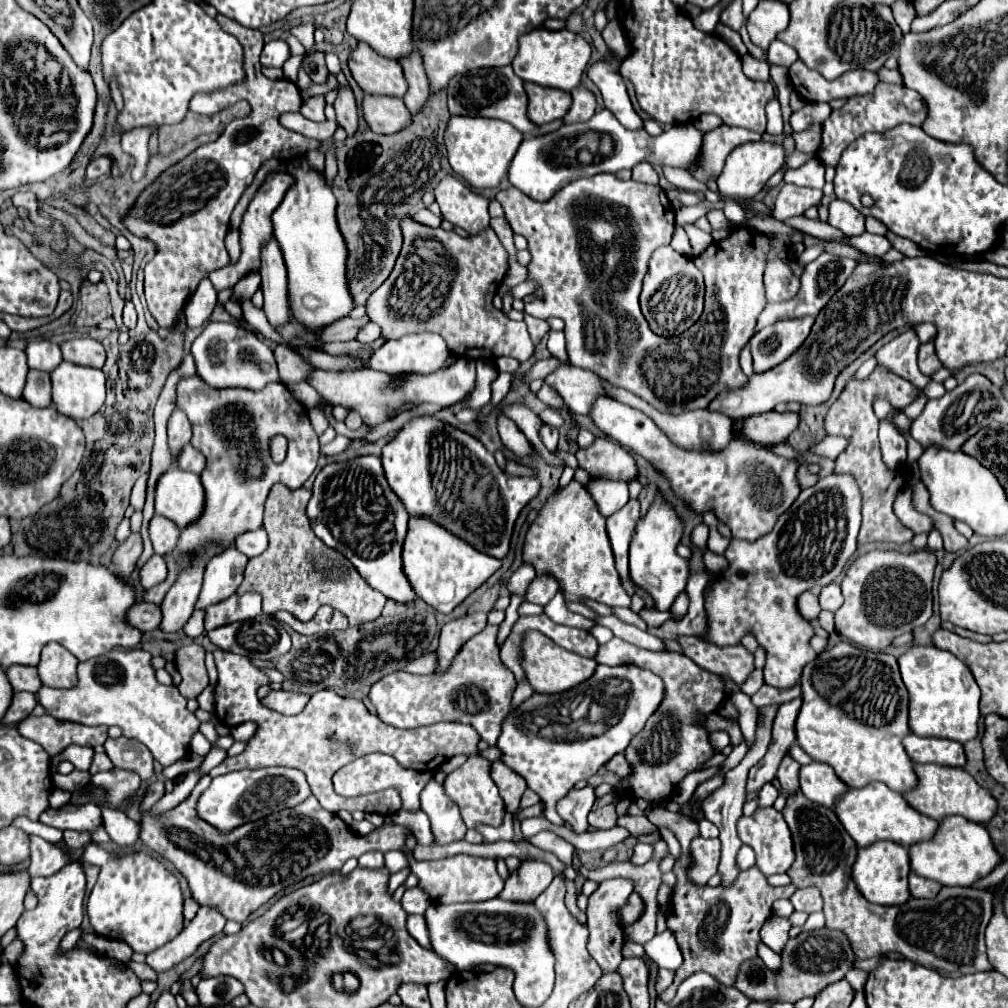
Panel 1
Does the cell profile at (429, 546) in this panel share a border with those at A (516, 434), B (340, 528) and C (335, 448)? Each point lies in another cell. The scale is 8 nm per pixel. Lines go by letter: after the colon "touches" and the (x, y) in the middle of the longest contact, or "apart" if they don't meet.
A: apart
B: touches (402, 561)
C: apart

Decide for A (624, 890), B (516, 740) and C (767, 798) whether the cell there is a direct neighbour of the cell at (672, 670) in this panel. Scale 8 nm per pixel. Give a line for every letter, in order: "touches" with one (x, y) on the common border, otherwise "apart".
A: apart
B: touches (658, 705)
C: apart

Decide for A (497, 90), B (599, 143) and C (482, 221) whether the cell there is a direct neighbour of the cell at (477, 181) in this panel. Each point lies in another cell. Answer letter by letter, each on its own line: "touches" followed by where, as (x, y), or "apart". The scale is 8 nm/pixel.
A: touches (493, 118)
B: touches (512, 159)
C: touches (463, 181)

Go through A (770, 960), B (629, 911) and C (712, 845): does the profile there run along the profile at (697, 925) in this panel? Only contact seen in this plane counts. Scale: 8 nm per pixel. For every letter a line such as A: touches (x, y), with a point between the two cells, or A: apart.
A: touches (756, 948)
B: apart
C: touches (692, 863)

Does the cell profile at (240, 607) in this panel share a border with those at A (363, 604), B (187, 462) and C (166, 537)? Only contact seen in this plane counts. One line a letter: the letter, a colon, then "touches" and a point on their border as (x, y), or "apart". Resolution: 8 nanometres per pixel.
A: touches (257, 593)
B: apart
C: apart

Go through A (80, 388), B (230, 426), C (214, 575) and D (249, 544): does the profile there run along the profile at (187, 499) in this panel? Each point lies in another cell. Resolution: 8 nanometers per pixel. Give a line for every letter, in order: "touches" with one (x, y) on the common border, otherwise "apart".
A: apart
B: touches (204, 505)
C: apart
D: apart

